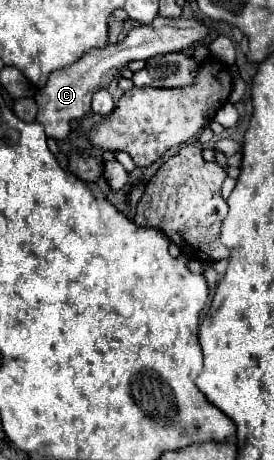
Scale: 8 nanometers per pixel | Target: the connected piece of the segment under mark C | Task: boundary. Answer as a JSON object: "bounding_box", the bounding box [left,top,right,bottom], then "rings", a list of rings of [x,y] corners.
{"bounding_box":[35,17,207,139],"rings":[[[155,17],[151,23],[147,25],[137,25],[133,27],[127,37],[115,45],[107,45],[103,49],[91,49],[87,51],[77,63],[73,63],[71,67],[63,69],[61,73],[55,71],[49,75],[47,83],[43,89],[37,91],[35,101],[37,101],[37,121],[41,125],[45,125],[45,133],[47,137],[53,139],[65,139],[69,135],[69,123],[73,119],[81,119],[87,111],[91,111],[91,99],[97,91],[107,89],[111,79],[123,69],[127,67],[131,61],[147,61],[149,57],[155,55],[167,55],[173,51],[181,51],[187,47],[193,47],[199,39],[203,39],[207,35],[207,27],[199,21],[193,19],[163,19],[163,17]]]}

